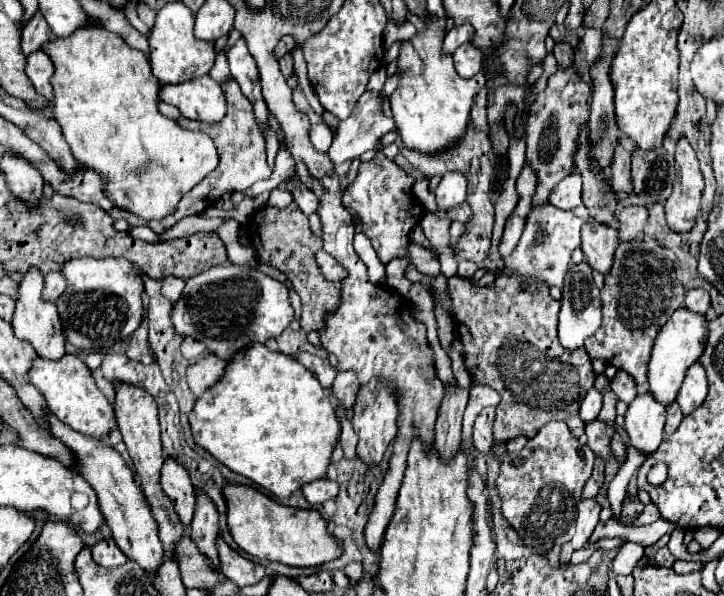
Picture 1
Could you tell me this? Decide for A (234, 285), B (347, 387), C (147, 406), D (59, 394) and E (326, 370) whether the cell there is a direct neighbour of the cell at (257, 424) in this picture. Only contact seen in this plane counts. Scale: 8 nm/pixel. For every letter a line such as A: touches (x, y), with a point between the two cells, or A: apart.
A: touches (244, 347)
B: touches (330, 395)
C: apart
D: apart
E: touches (312, 372)

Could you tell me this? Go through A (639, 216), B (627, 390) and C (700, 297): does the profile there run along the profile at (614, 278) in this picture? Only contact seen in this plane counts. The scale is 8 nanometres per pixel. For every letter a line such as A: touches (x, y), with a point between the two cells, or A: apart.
A: touches (632, 239)
B: touches (630, 376)
C: touches (684, 297)

